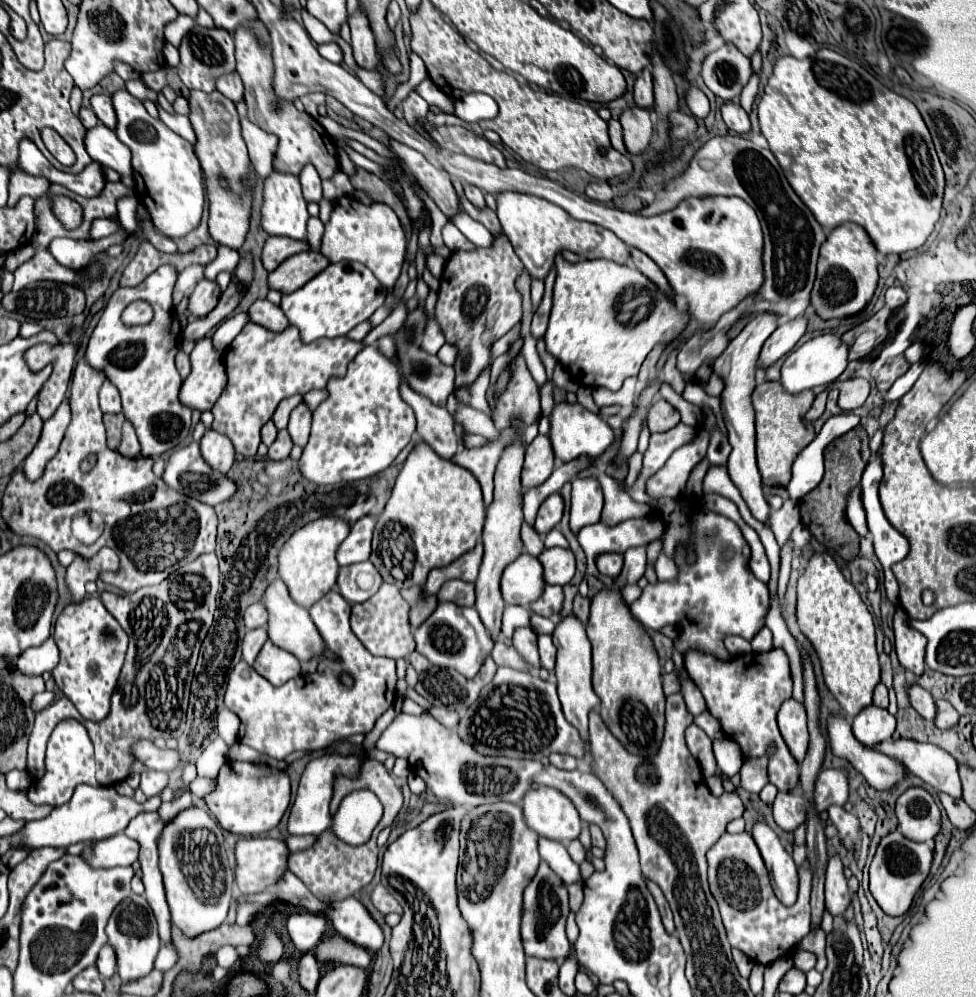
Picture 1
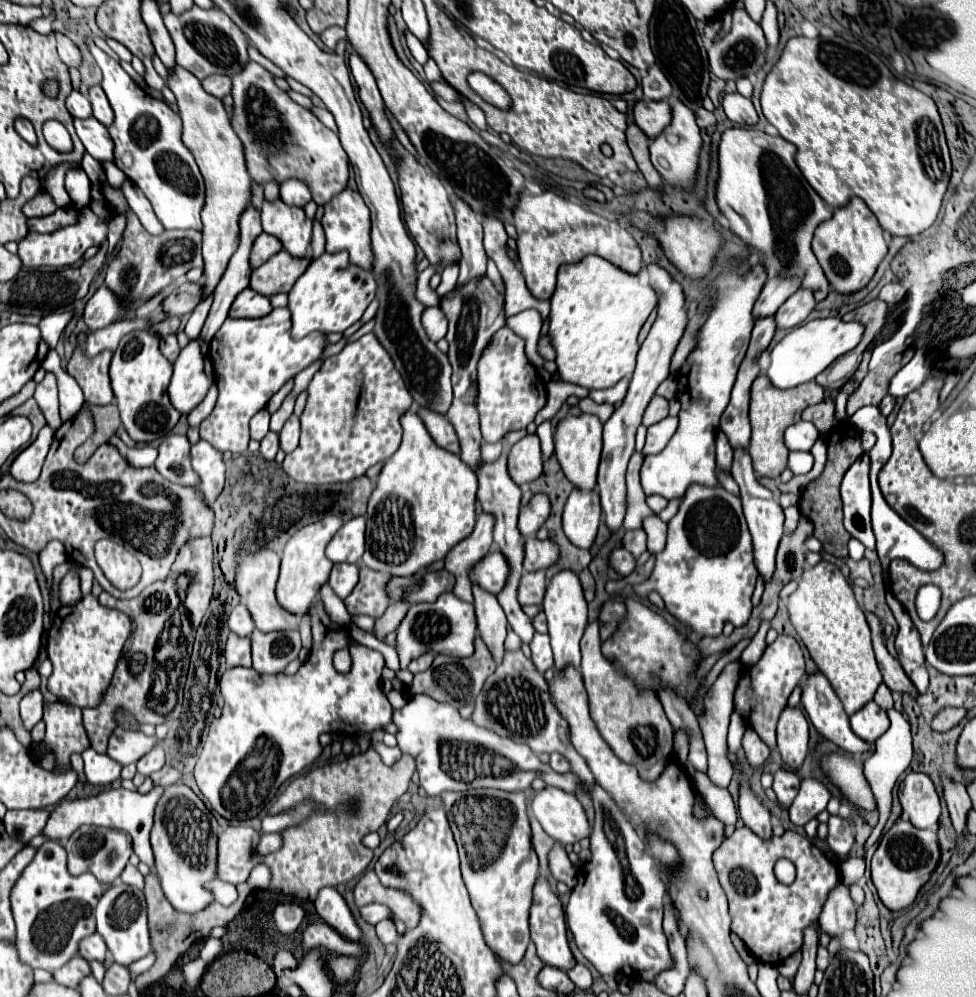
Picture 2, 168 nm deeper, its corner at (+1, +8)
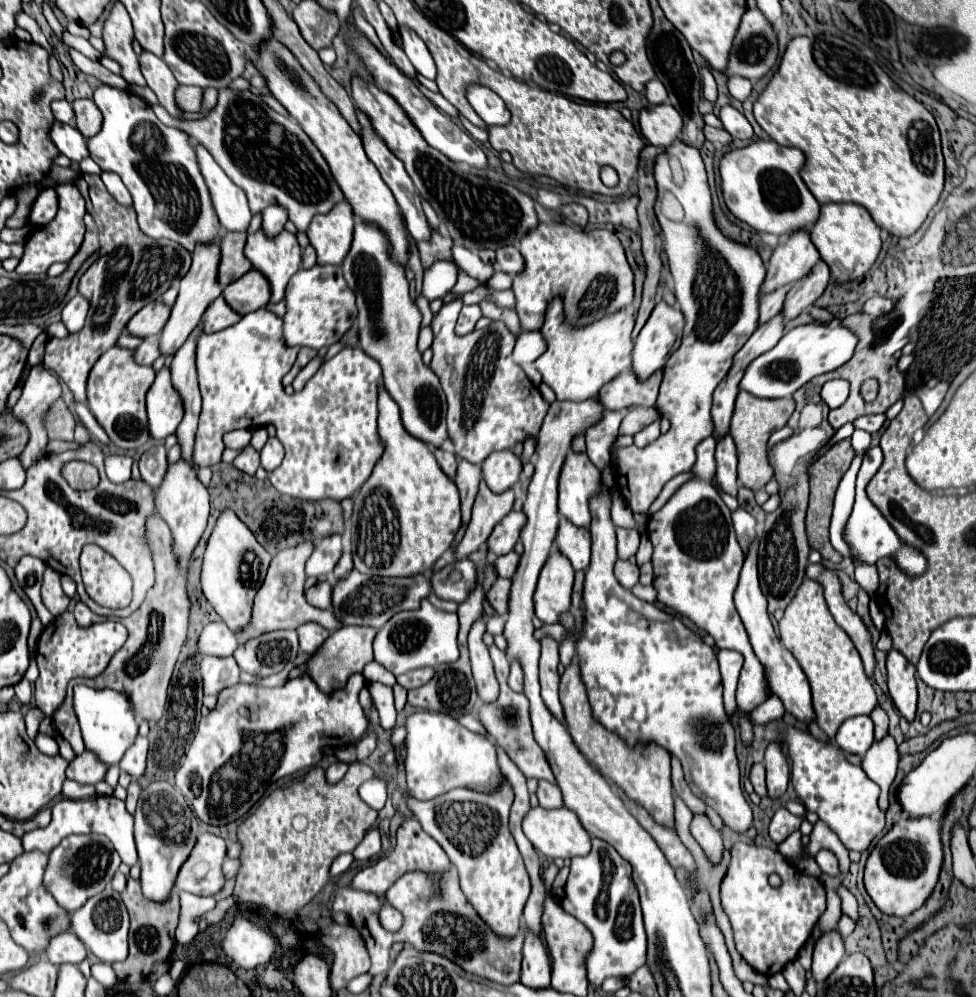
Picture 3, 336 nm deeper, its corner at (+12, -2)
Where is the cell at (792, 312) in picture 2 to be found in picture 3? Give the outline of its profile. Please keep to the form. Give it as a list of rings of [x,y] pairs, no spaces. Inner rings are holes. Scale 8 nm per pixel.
[[[820,260],[816,268],[812,268],[812,272],[804,276],[804,280],[798,280],[786,294],[786,300],[782,306],[784,320],[786,322],[794,320],[806,306],[812,306],[822,296],[824,288],[828,286],[828,280],[830,280],[828,266]]]

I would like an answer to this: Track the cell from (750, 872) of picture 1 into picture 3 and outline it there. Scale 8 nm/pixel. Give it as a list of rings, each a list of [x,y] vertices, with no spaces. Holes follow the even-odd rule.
[[[736,842],[730,848],[730,856],[728,870],[720,884],[720,900],[734,930],[736,950],[756,972],[772,976],[796,958],[814,924],[824,914],[824,886],[820,880],[796,870],[792,862],[774,848]],[[772,872],[780,874],[780,888],[768,884]]]

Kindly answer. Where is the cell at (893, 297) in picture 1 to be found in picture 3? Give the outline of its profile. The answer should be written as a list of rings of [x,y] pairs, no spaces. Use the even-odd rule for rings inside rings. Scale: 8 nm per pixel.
[[[872,296],[864,304],[864,312],[870,314],[872,318],[878,318],[882,314],[888,314],[892,308],[894,308],[894,302],[890,298],[884,298],[884,296]]]

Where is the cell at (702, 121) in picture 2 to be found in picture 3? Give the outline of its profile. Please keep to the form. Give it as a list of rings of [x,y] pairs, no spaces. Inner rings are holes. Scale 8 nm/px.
[[[704,126],[704,136],[710,142],[720,142],[720,144],[730,144],[732,136],[724,130],[724,128],[712,128],[712,126]]]

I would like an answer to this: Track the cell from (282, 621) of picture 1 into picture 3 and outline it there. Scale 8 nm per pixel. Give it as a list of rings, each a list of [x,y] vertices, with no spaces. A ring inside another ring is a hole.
[[[232,510],[222,512],[218,522],[216,522],[216,528],[214,528],[214,532],[208,540],[208,548],[206,548],[206,554],[204,554],[202,592],[208,598],[208,602],[214,606],[218,616],[234,632],[242,632],[250,624],[254,596],[264,582],[264,574],[266,574],[268,564],[270,564],[270,554],[256,542],[256,538],[246,528],[246,524]],[[244,556],[246,556],[246,562],[244,562]],[[242,564],[244,564],[244,580],[248,580],[250,586],[242,580],[242,568],[240,568]]]

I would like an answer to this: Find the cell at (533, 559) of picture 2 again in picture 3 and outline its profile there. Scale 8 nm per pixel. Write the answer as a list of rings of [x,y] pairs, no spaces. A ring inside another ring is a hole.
[[[514,550],[496,558],[496,574],[500,578],[512,578],[516,568],[518,568],[518,562],[520,562],[520,556]]]

